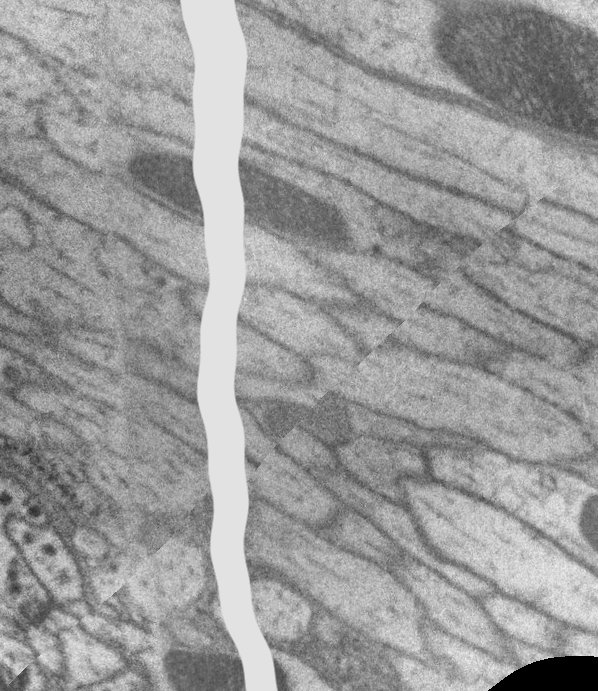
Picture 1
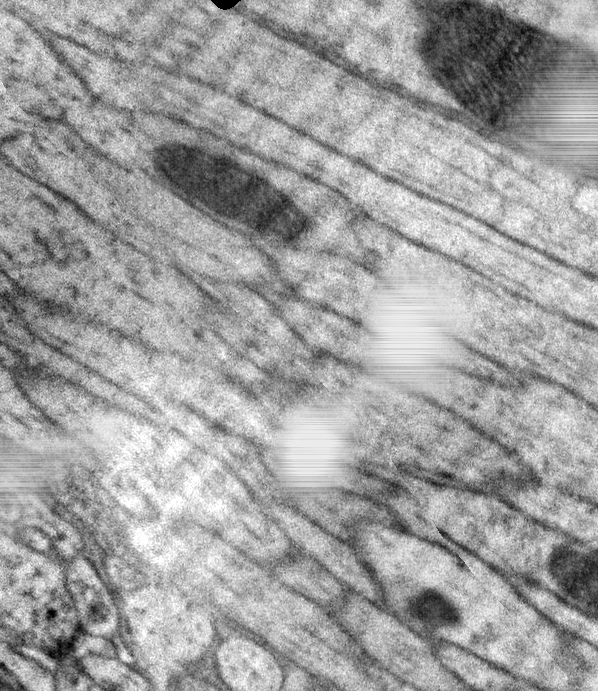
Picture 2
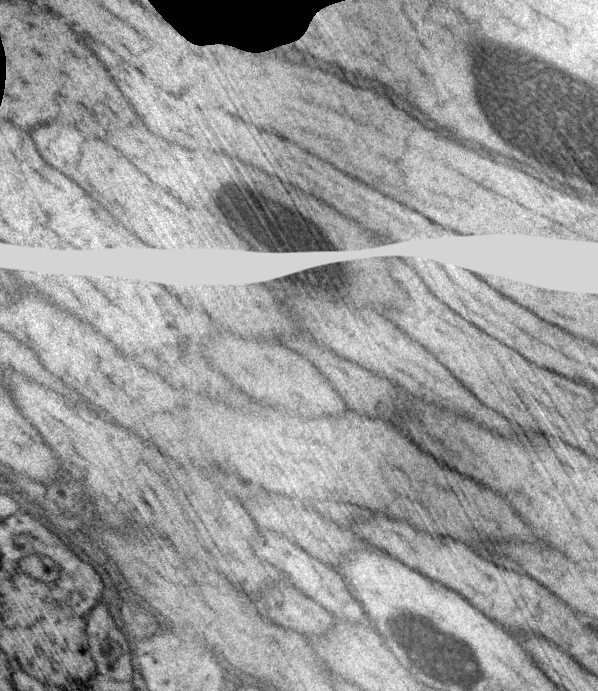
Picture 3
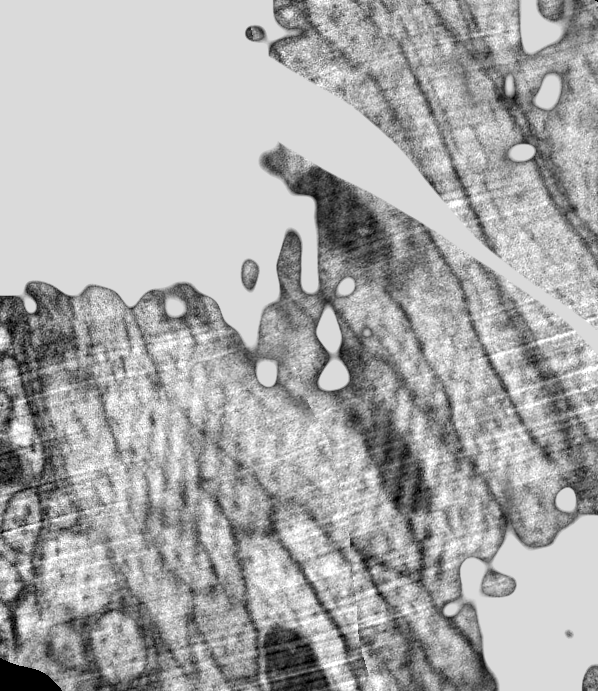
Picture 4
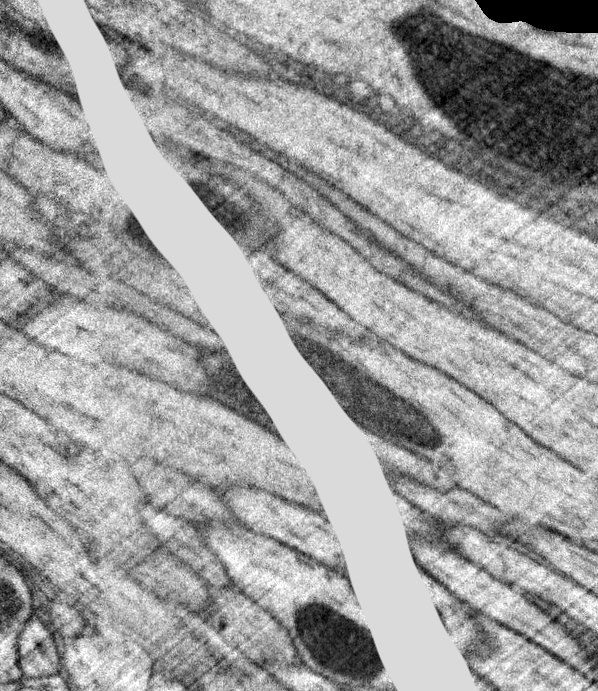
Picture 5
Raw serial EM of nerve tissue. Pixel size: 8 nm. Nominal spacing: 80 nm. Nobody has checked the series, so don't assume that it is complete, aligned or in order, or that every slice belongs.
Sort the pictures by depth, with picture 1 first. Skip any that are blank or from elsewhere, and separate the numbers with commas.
1, 2, 3, 4, 5

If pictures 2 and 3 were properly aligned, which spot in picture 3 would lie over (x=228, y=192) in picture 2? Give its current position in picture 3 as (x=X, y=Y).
(x=291, y=241)

